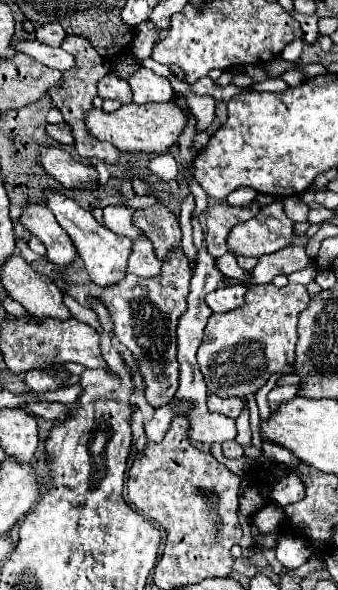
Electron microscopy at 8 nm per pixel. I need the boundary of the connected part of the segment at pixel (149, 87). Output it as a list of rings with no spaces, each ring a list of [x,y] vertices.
[[[140,66],[134,74],[130,74],[128,84],[132,88],[132,98],[136,104],[146,102],[170,102],[174,98],[174,90],[166,76],[160,76],[144,66]]]

